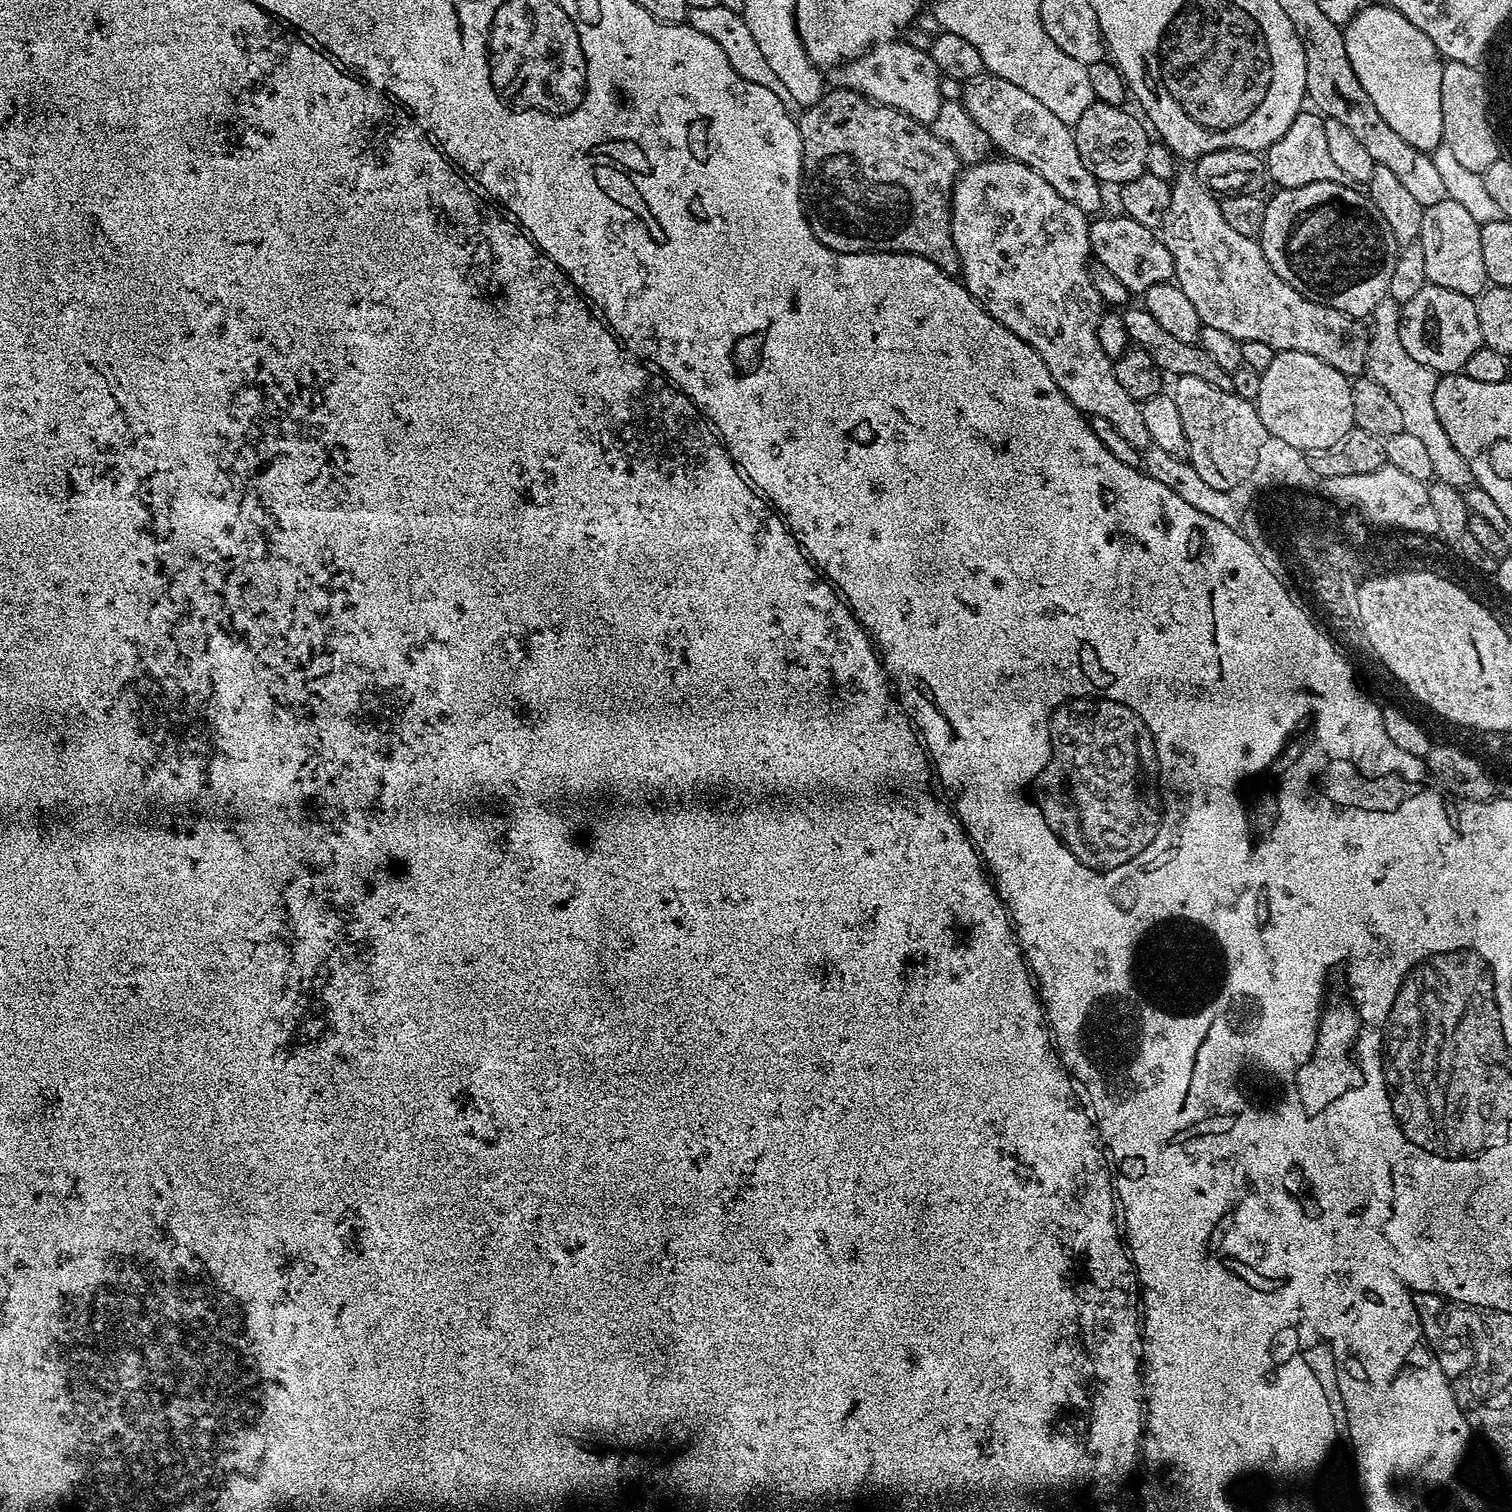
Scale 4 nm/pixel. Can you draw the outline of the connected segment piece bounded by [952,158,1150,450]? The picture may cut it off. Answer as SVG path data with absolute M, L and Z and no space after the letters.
M989 158L977 164L967 165L960 175L956 177L956 184L952 187L952 237L954 238L956 253L960 259L959 275L962 277L962 283L967 288L968 293L999 324L1006 326L1006 330L1018 334L1018 338L1026 341L1039 354L1042 362L1046 362L1046 370L1050 370L1050 374L1054 378L1056 385L1062 390L1062 394L1066 394L1066 398L1075 408L1079 408L1081 412L1089 417L1101 416L1106 418L1106 422L1113 424L1118 430L1118 434L1122 434L1122 438L1126 438L1126 442L1130 442L1130 446L1142 450L1150 441L1146 434L1146 422L1142 422L1140 404L1132 400L1130 394L1126 394L1126 390L1122 390L1122 386L1118 383L1118 378L1114 378L1113 361L1108 358L1098 344L1096 331L1102 315L1102 301L1098 290L1094 290L1094 282L1090 271L1092 247L1088 237L1089 217L1081 208L1074 206L1074 202L1066 202L1066 198L1062 198L1062 194L1058 194L1058 190L1054 190L1054 186L1050 186L1050 182L1046 182L1046 178L1042 178L1037 172L1027 168L1025 164L1019 164L1016 160L1007 158L999 159Z

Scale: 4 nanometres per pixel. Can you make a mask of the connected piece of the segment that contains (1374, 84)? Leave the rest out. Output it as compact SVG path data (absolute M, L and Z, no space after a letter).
M1383 3L1371 4L1361 8L1343 29L1346 54L1350 58L1354 74L1362 90L1370 94L1370 102L1374 102L1378 114L1386 118L1390 130L1394 130L1394 134L1401 136L1411 148L1431 154L1441 147L1444 139L1442 102L1440 101L1444 64L1436 53L1437 41L1426 38L1426 34L1422 34L1418 26L1411 24L1406 17L1400 12L1395 12L1393 8Z

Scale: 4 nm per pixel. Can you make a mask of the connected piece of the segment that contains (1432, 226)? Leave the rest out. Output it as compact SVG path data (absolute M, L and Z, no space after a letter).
M1445 199L1424 209L1422 230L1418 243L1426 258L1426 281L1458 294L1477 297L1489 287L1486 266L1482 263L1482 234L1480 224L1458 202Z

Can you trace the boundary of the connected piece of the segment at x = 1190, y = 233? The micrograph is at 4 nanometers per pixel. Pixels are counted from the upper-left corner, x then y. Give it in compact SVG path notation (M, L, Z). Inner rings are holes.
M1180 174L1175 177L1170 210L1162 225L1162 239L1166 250L1170 250L1175 283L1179 284L1182 294L1190 298L1194 310L1198 310L1201 325L1214 326L1214 330L1223 330L1241 342L1266 342L1266 346L1275 348L1277 352L1314 354L1314 358L1322 358L1326 366L1334 366L1334 370L1349 378L1359 377L1365 371L1370 339L1365 321L1314 302L1298 294L1294 286L1282 282L1282 278L1274 274L1270 262L1266 262L1259 239L1238 234L1238 230L1227 224L1226 218L1222 218L1220 200L1206 186L1202 186L1202 182L1198 182L1196 175Z

